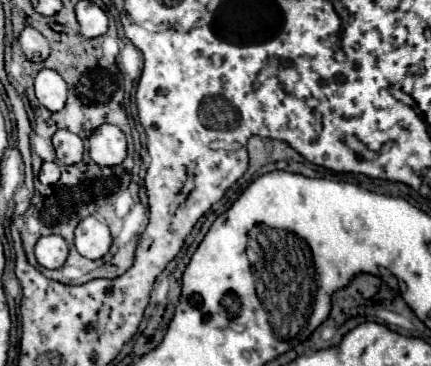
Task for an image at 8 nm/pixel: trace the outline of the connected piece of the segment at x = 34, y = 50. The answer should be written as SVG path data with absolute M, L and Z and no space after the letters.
M30 26L24 28L24 32L20 34L20 46L22 46L26 58L32 62L44 62L50 56L48 40Z

